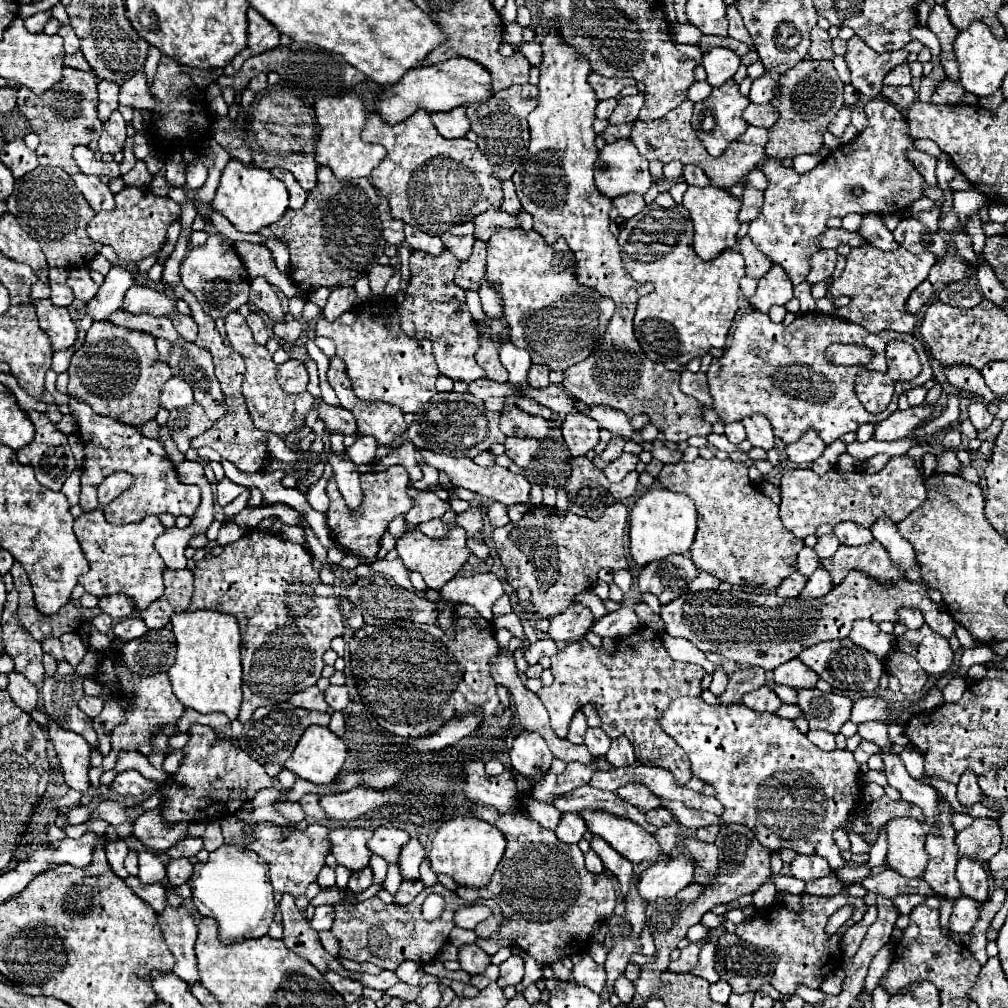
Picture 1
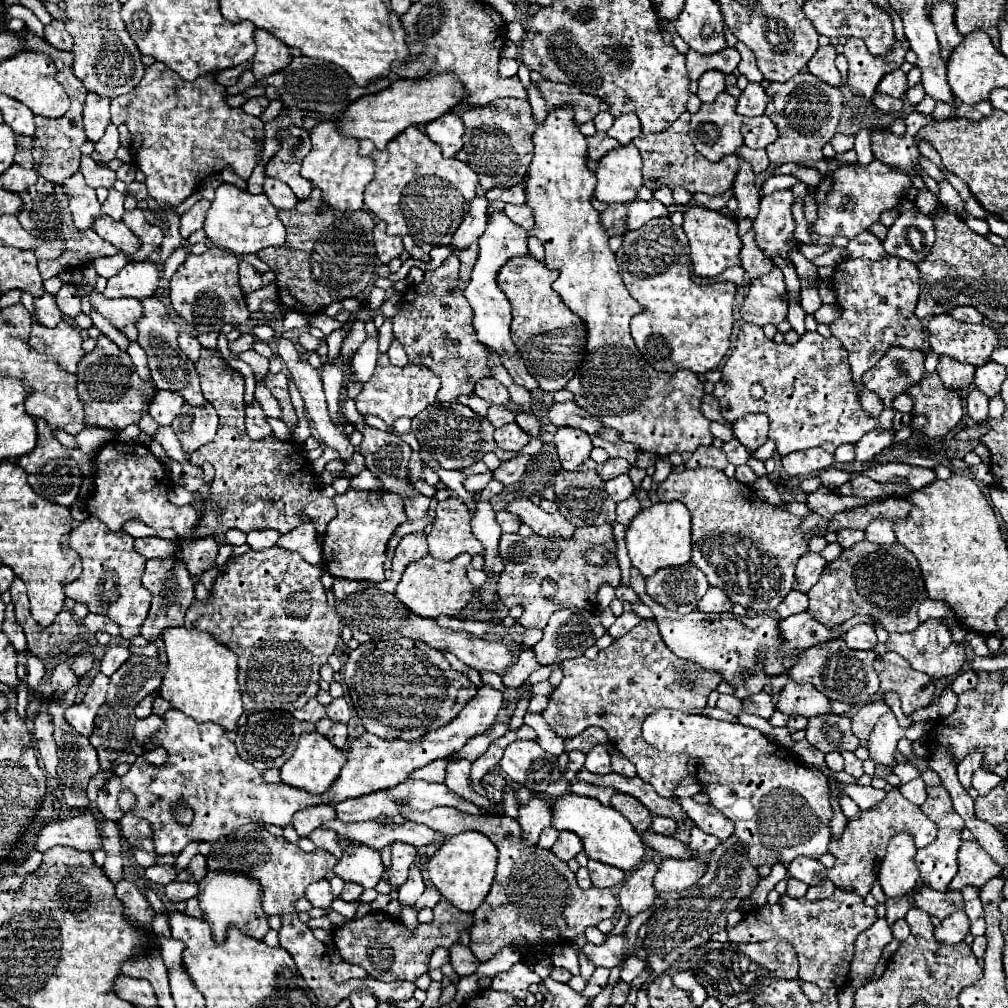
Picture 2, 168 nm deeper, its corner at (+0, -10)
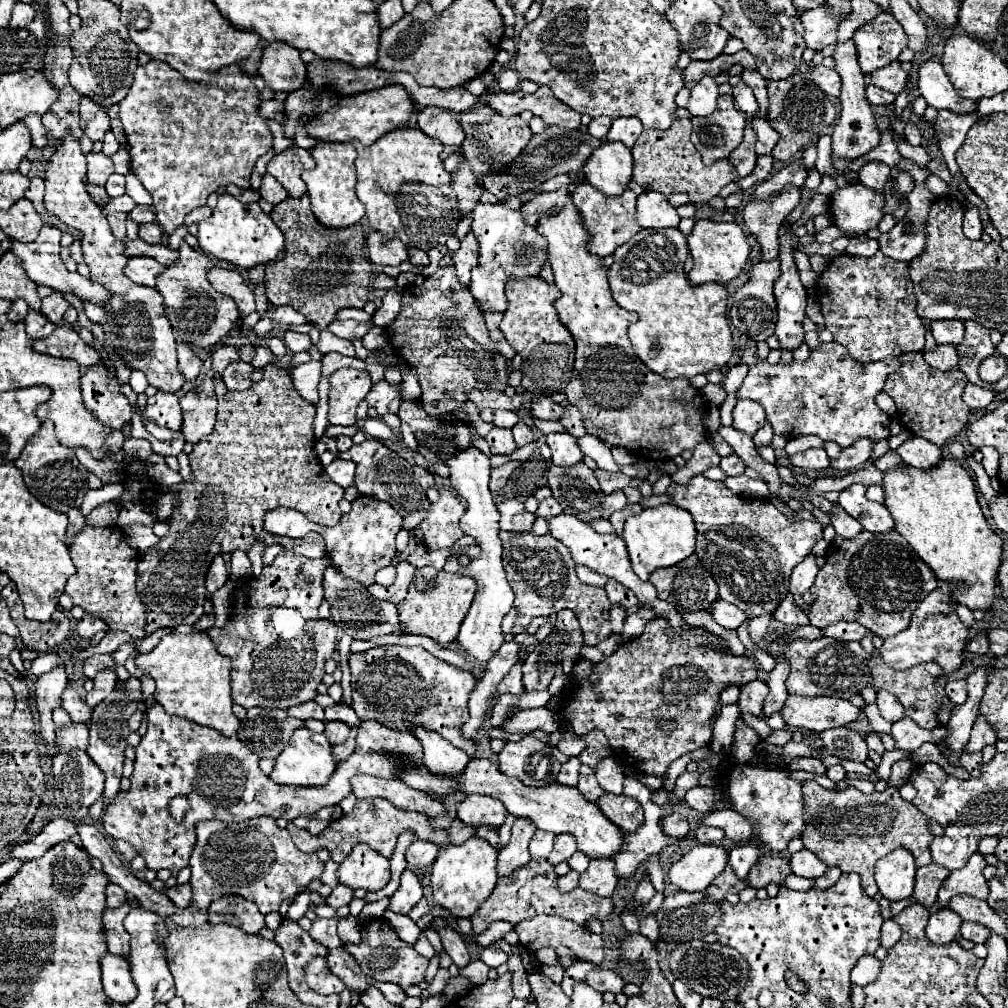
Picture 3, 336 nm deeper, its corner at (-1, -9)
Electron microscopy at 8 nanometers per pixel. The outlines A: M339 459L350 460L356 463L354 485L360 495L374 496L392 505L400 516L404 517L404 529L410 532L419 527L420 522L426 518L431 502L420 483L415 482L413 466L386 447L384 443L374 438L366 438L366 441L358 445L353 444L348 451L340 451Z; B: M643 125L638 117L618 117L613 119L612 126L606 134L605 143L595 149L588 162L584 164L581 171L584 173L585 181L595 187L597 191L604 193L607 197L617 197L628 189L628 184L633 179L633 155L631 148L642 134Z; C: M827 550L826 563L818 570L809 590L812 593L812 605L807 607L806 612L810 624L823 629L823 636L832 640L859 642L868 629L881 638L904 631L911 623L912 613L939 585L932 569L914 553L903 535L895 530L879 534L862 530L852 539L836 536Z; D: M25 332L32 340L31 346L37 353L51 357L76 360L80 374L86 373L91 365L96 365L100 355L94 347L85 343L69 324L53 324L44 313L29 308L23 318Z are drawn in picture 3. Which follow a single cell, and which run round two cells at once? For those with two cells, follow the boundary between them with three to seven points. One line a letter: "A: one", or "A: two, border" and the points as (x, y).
A: one
B: two, border (605, 140), (619, 140), (630, 148)
C: two, border (823, 629), (833, 622), (840, 620), (854, 620), (867, 629)
D: two, border (57, 324), (46, 336), (32, 341)

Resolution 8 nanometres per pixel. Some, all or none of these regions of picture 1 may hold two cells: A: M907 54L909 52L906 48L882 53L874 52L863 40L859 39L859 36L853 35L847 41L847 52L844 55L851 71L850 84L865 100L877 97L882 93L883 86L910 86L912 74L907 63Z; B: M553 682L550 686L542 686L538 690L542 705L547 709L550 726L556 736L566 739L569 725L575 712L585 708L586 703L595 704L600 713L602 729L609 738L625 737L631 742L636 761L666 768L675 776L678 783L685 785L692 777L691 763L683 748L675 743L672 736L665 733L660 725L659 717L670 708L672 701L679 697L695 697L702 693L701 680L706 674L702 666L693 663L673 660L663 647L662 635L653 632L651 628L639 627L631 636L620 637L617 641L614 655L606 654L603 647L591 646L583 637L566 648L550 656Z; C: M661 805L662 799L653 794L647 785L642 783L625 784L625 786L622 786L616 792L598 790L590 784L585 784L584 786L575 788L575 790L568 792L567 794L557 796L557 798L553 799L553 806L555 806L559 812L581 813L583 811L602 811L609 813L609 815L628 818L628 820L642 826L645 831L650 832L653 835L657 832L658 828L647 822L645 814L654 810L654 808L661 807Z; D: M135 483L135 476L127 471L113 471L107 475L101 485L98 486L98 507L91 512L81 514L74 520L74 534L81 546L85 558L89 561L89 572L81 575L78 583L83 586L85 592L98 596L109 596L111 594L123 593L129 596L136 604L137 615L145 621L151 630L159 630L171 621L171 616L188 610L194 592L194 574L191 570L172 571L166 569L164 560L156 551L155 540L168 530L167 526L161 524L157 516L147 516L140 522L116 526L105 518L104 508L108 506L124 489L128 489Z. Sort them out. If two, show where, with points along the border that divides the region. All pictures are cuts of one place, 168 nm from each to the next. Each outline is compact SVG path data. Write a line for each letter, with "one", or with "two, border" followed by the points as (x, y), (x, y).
A: two, border (906, 63), (893, 67), (882, 79), (884, 85)
B: one
C: two, border (615, 793), (630, 803), (644, 814)
D: two, border (165, 568), (162, 572), (163, 593), (137, 612)

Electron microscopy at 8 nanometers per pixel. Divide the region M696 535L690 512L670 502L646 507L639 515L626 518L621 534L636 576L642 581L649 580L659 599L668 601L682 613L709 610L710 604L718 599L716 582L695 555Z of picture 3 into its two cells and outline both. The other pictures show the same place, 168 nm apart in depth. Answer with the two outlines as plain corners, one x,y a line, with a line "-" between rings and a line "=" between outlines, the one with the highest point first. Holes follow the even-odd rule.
668,502
656,507
646,507
639,515
626,518
621,537
626,542
634,573
642,581
648,581
656,569
672,567
695,554
696,535
697,531
690,512
=
695,554
678,562
672,567
656,569
649,578
654,585
660,600
668,601
677,611
682,613
696,613
702,609
709,610
710,604
718,599
718,586
712,575

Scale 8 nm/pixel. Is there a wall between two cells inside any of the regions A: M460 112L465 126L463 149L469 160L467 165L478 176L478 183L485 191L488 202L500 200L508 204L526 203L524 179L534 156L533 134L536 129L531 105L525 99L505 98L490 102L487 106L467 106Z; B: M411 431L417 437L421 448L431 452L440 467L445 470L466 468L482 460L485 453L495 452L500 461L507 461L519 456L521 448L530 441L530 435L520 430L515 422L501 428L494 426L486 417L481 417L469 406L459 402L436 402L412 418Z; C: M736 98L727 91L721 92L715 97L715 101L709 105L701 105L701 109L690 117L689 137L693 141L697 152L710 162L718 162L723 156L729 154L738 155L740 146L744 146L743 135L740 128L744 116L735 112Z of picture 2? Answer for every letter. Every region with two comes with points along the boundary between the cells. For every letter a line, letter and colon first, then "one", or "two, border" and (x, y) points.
A: two, border (523, 182), (521, 181), (510, 187), (491, 188), (485, 191)
B: two, border (496, 429), (493, 432), (494, 443), (503, 450), (517, 452)
C: one

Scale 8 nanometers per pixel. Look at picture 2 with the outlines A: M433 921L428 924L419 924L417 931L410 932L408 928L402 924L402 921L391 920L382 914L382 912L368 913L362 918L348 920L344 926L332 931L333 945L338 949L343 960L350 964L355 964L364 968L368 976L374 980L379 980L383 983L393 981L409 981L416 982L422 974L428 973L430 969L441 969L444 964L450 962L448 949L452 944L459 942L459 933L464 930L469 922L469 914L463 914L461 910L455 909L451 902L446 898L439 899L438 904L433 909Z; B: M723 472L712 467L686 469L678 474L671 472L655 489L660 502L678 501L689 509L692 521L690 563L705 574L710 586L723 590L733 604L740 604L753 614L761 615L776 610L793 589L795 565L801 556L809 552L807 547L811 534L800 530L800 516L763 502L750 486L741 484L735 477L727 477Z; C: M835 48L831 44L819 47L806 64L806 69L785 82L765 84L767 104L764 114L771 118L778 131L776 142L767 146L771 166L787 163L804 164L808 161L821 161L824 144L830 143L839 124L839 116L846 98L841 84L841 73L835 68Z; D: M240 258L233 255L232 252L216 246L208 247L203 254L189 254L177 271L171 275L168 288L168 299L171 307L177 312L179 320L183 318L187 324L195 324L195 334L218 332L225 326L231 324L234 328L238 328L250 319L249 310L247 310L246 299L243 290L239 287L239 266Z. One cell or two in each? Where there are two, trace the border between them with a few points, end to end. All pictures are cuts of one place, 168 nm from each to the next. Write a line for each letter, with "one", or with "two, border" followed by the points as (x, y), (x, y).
A: two, border (447, 949), (438, 945), (431, 952), (428, 962), (429, 969)
B: one
C: two, border (805, 70), (828, 84), (839, 87)
D: one

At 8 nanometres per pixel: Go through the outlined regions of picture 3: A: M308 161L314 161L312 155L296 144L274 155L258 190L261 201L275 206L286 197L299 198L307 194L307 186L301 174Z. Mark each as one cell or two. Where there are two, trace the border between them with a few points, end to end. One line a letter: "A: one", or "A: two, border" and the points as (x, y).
A: two, border (267, 172), (278, 183), (289, 195)

